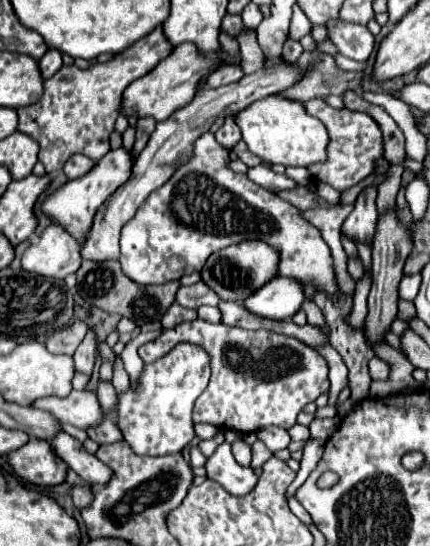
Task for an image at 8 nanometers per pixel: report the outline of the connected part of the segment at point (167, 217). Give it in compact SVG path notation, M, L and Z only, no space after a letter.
M212 132L202 134L202 136L194 142L194 150L192 150L188 162L186 162L186 164L180 164L180 166L176 168L176 172L172 174L172 178L170 178L164 186L160 186L158 190L154 190L154 192L146 198L146 202L138 208L136 216L122 228L122 238L120 238L120 266L122 266L122 272L124 272L132 282L138 282L138 284L142 284L142 286L146 286L146 284L164 284L164 282L168 282L168 280L178 280L178 278L184 276L184 274L200 272L202 266L206 264L206 258L208 258L210 254L222 250L222 240L254 240L254 238L256 238L256 240L262 240L262 242L266 242L266 244L270 244L270 246L274 246L274 248L278 250L278 254L280 254L278 276L286 276L286 278L298 280L298 282L304 286L306 300L314 300L314 294L316 294L318 290L324 292L328 298L336 298L336 296L340 294L340 288L338 288L338 282L336 282L336 276L334 276L330 248L328 248L328 244L324 242L320 230L318 230L314 224L310 224L310 222L302 216L302 210L298 210L296 206L288 204L288 202L282 200L278 194L274 194L274 192L270 192L270 190L266 190L266 188L254 184L250 178L246 178L246 174L236 174L236 172L232 172L228 164L230 164L230 154L228 154L228 150L226 150L222 144L216 142L216 138L214 138Z

